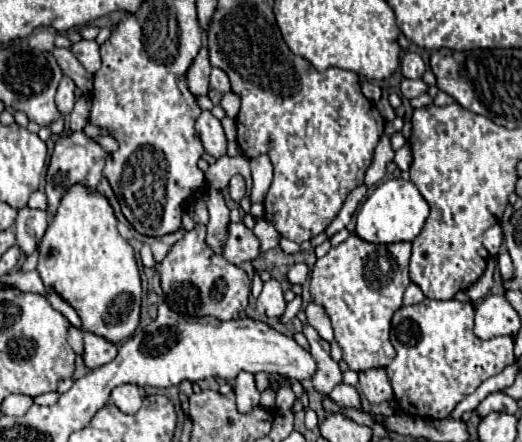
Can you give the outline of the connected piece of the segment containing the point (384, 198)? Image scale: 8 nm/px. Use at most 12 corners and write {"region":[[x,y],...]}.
{"region":[[411,181],[375,187],[357,213],[369,243],[413,241],[429,205]]}

